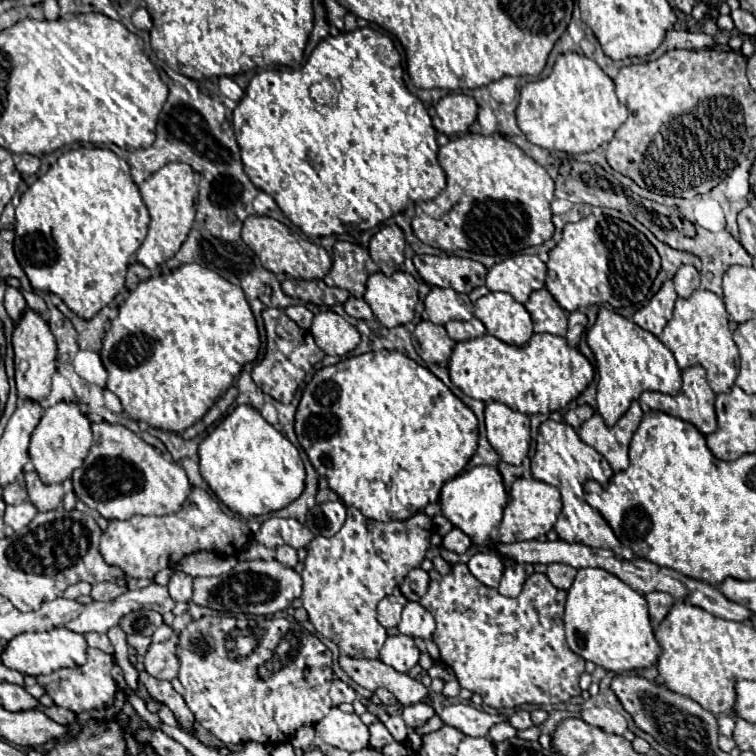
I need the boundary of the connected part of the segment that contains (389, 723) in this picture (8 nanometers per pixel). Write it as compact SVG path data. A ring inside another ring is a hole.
M389 716L383 724L387 726L387 730L391 732L391 736L393 736L397 742L405 742L405 740L407 740L409 728L405 726L405 722L403 722L401 716Z

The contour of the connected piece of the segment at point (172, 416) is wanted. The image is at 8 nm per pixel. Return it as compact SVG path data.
M183 264L171 270L169 276L139 282L105 332L101 360L109 374L107 388L119 396L127 416L137 422L143 420L153 428L179 434L207 414L243 366L257 358L259 348L257 322L243 290L201 264Z

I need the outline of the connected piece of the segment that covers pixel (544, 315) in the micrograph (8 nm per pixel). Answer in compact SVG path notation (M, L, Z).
M547 288L533 292L525 308L531 314L535 332L547 332L555 336L567 334L567 312L555 302L555 298L549 294Z

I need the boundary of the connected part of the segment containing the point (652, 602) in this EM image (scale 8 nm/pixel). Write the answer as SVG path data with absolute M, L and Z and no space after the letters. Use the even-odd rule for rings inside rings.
M651 592L645 596L645 600L649 604L651 624L653 624L653 628L657 628L661 624L661 620L669 614L671 606L675 604L675 598L671 594L665 594L665 592Z

